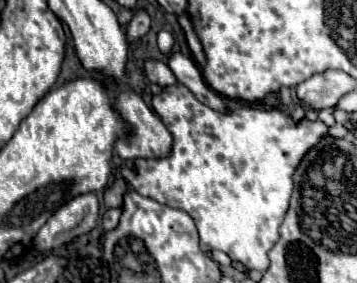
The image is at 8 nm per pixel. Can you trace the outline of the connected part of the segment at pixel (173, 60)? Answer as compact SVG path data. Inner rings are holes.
M171 53L169 69L175 73L175 77L181 85L189 87L189 91L193 91L193 95L197 95L197 99L201 99L201 103L205 103L207 107L213 107L213 111L225 111L225 107L227 107L225 101L205 85L203 75L201 75L199 67L193 63L193 59L185 57L183 53Z

